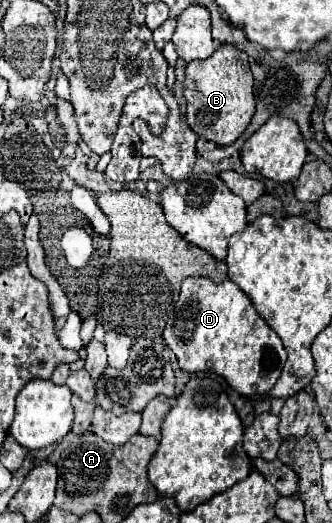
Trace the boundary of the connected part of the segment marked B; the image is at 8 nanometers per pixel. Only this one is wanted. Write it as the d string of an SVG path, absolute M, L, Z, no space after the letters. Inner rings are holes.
M220 44L210 58L192 60L186 66L184 80L186 98L186 120L190 128L214 144L228 146L248 128L254 114L254 94L252 94L252 72L248 66L248 56L234 44Z

